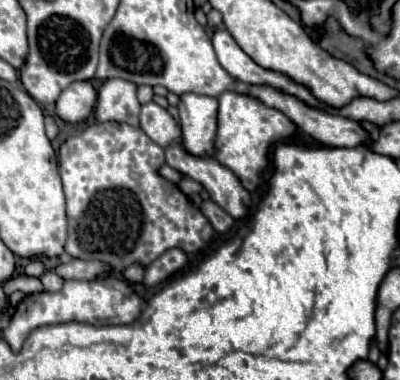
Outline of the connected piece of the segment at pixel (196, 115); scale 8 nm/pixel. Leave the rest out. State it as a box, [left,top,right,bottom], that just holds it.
[177,93,217,157]

